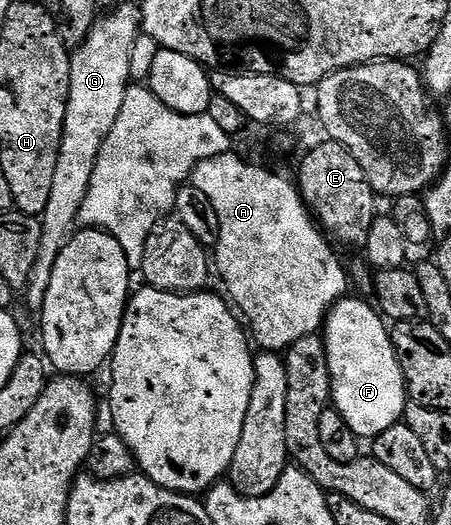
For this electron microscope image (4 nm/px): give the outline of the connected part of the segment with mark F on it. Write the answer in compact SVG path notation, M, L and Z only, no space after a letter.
M347 295L337 301L324 322L324 340L332 379L332 405L340 411L340 415L344 415L344 423L352 427L359 439L373 439L403 420L408 404L406 379L390 338L390 329L381 312L369 300L353 296Z

